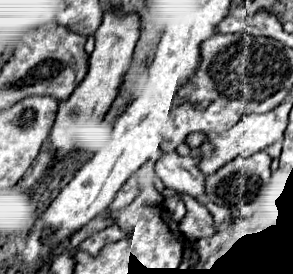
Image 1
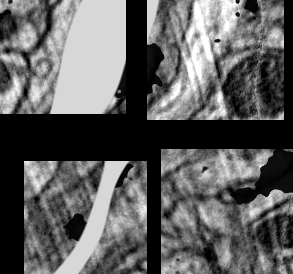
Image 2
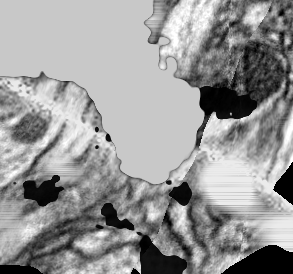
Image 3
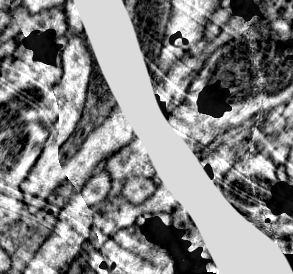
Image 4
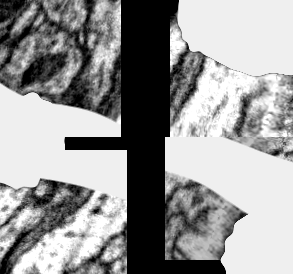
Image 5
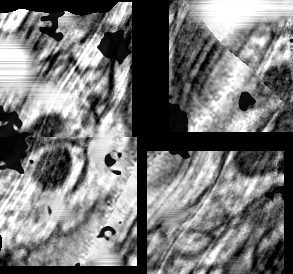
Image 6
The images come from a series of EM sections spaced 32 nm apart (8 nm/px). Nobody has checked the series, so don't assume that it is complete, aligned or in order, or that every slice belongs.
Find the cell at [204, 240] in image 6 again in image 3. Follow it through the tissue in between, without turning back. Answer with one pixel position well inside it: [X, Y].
[157, 210]

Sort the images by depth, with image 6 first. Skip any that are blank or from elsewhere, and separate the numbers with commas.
6, 4, 3, 2, 1, 5

